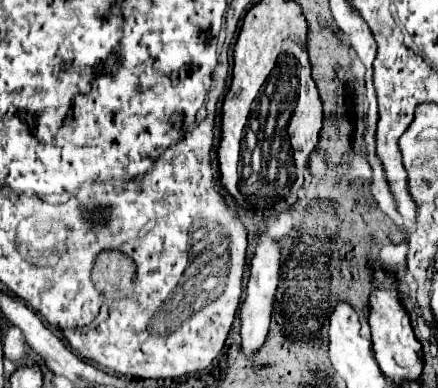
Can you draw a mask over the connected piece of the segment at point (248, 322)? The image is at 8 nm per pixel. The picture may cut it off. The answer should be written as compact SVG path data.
M262 235L254 257L250 261L250 277L248 277L248 287L246 287L246 299L240 309L240 339L242 339L242 355L248 359L258 355L258 349L262 349L266 335L268 335L268 325L270 325L270 315L274 307L274 293L280 281L280 249L278 243Z

